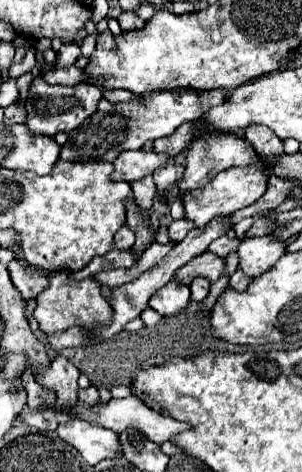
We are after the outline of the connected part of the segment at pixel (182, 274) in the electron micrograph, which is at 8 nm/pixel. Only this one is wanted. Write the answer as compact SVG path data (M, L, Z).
M204 252L192 258L182 268L178 268L176 280L180 280L182 284L190 284L194 278L206 276L210 282L216 282L218 278L224 276L224 266L226 266L226 258L220 258L212 252Z

